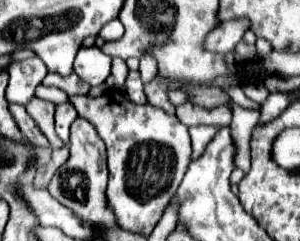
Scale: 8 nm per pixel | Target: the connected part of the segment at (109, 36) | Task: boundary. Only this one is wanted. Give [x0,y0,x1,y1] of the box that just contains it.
[100,18,124,40]

